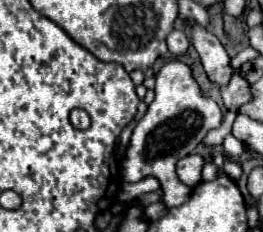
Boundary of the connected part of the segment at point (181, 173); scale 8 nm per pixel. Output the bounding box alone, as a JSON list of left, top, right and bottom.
[176,154,204,186]

